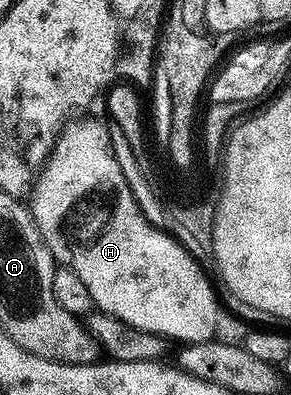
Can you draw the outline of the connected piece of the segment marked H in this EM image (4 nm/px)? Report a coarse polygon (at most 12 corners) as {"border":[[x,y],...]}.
{"border":[[104,121],[60,134],[29,207],[98,311],[214,339],[216,289],[130,192]]}

